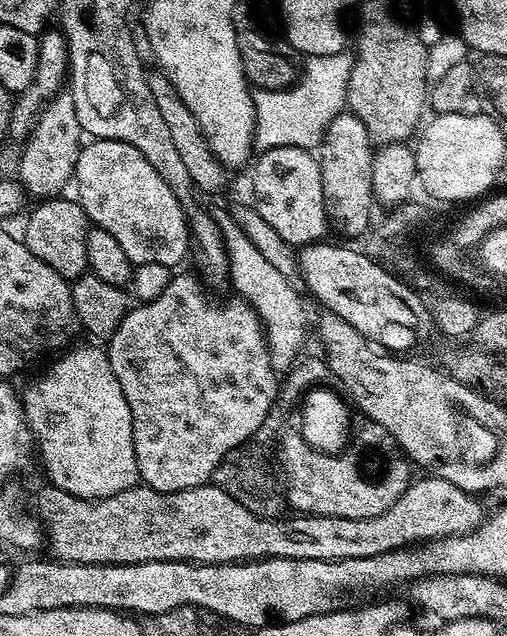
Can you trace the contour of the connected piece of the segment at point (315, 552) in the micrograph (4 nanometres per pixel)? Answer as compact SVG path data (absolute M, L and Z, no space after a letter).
M423 477L424 479L420 479L417 481L409 482L408 488L404 490L404 495L402 497L398 497L398 501L394 501L394 505L390 505L390 509L386 509L382 512L378 517L374 517L373 519L355 519L354 517L334 517L333 515L306 515L303 513L297 514L295 517L296 519L267 519L264 515L255 515L258 514L255 510L249 509L246 505L239 503L234 497L230 495L230 493L224 491L222 488L217 487L215 485L205 485L203 487L195 487L194 489L186 489L185 491L155 491L153 487L147 485L137 485L135 487L131 487L130 489L126 489L122 493L114 493L114 497L106 497L105 499L83 499L82 497L74 497L70 493L66 493L62 489L58 489L57 487L51 485L44 485L44 488L41 489L40 492L36 495L36 511L34 510L34 515L37 520L42 524L43 530L46 532L46 547L48 543L48 547L52 552L50 552L51 558L53 560L62 562L62 563L145 563L146 561L183 561L185 563L230 563L235 561L251 561L253 559L313 559L314 561L338 561L339 559L357 559L358 557L378 557L378 553L386 553L387 551L399 551L401 547L406 547L409 545L419 545L429 539L445 539L446 537L450 537L451 535L465 535L466 533L470 533L473 529L479 525L479 523L484 522L486 518L486 510L484 511L484 507L482 504L479 503L477 496L475 494L463 491L462 489L458 489L458 485L450 485L450 481L446 481L445 479L438 479L435 477Z

